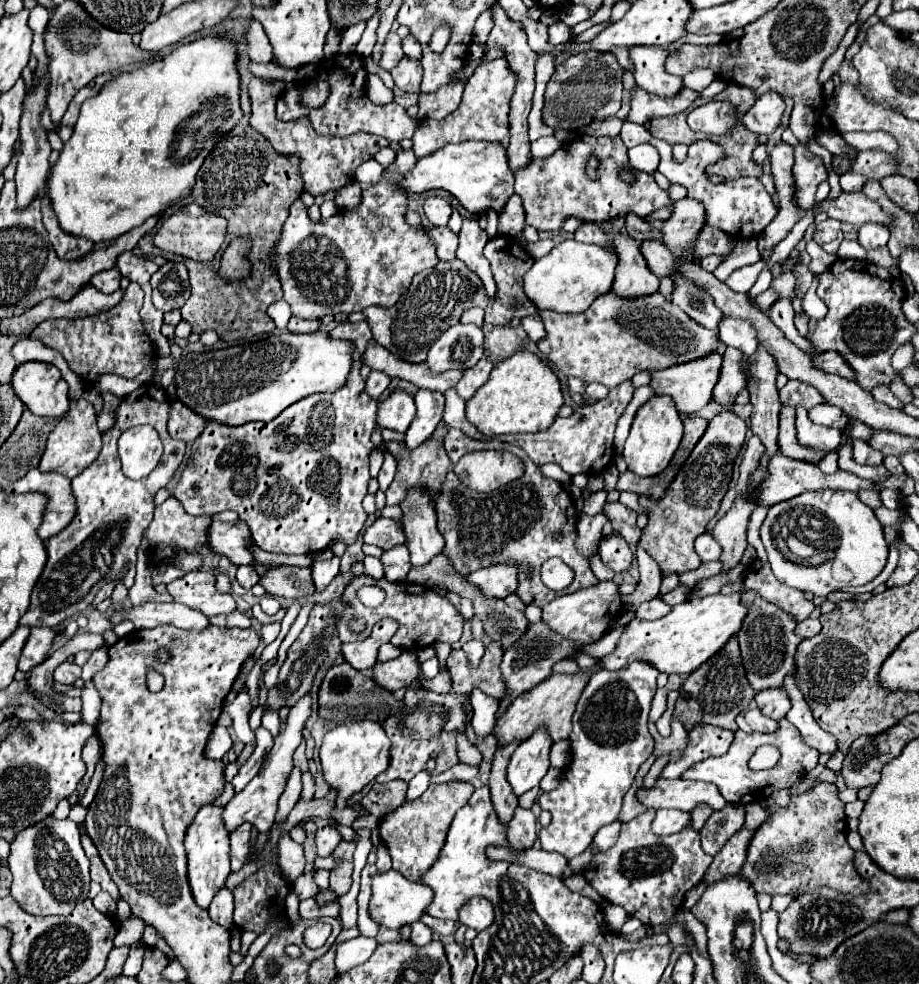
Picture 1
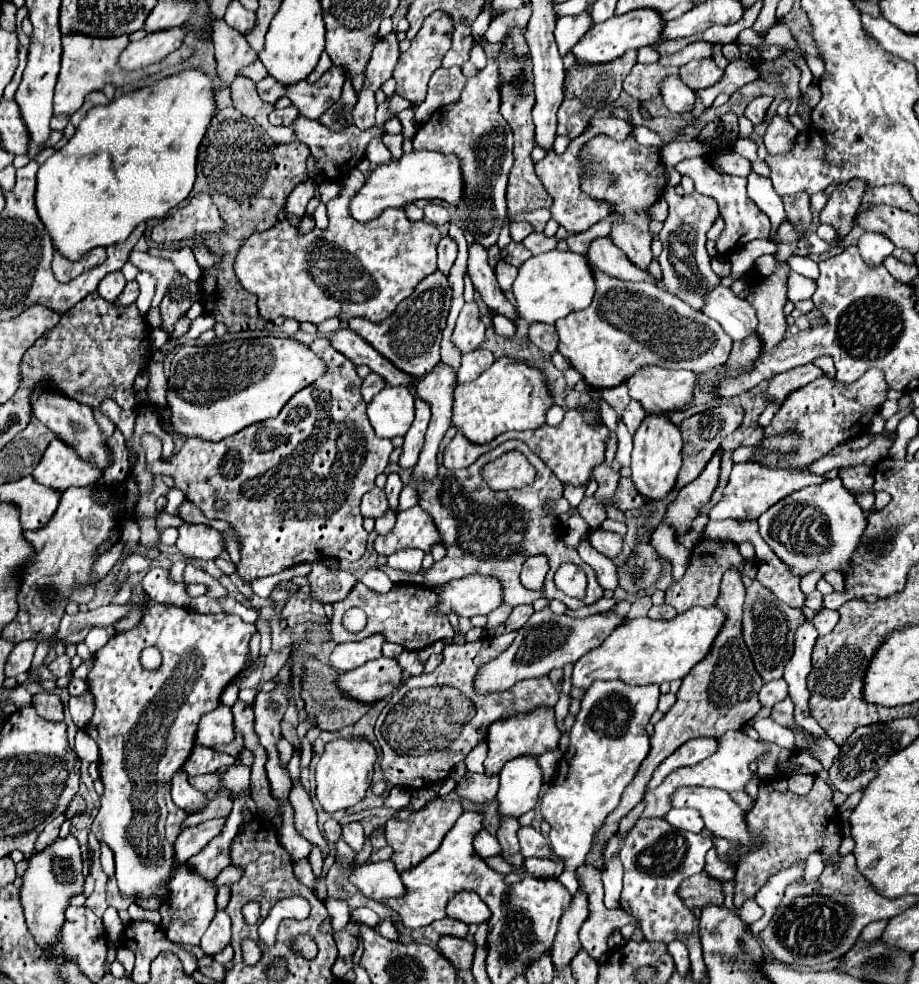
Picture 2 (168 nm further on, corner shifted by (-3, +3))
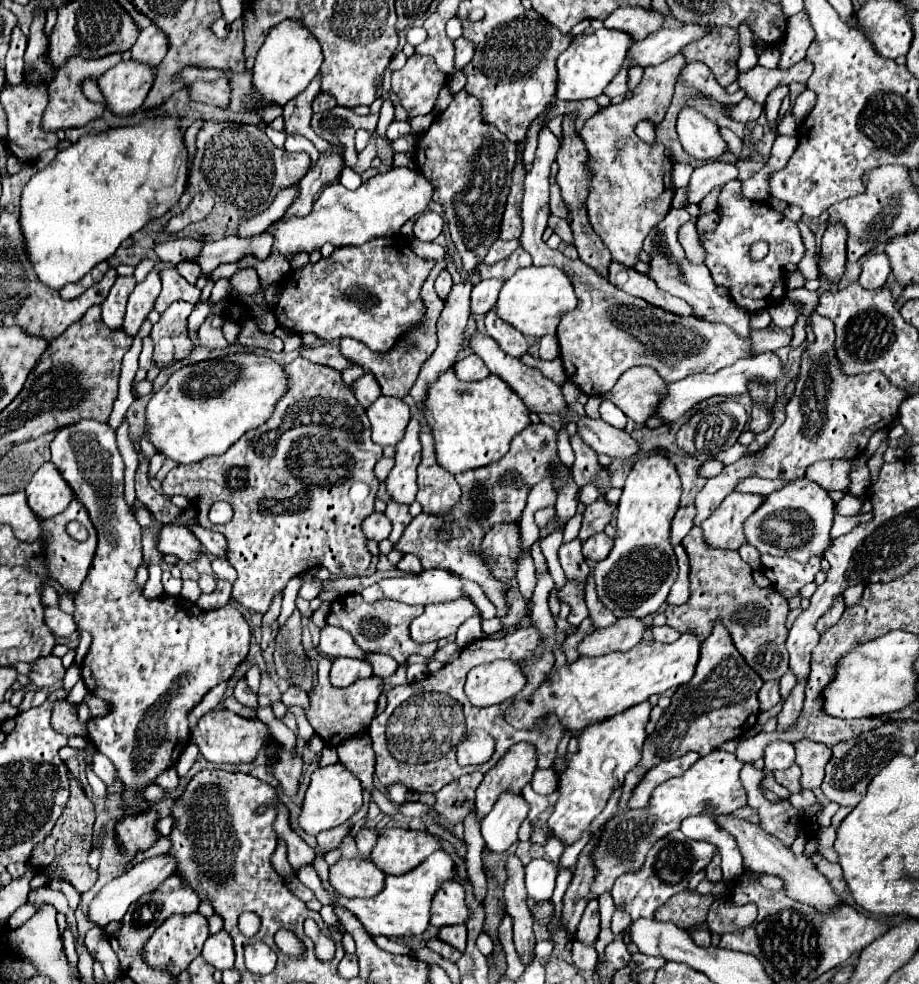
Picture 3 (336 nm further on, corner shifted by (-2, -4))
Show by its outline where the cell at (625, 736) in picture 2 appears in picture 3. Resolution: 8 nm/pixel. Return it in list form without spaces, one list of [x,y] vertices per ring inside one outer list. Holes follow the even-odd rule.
[[[641,702],[577,732],[579,750],[575,754],[565,754],[565,770],[559,776],[559,800],[547,820],[547,826],[563,846],[571,846],[583,836],[595,816],[599,816],[607,806],[611,794],[623,784],[627,772],[639,764],[643,742],[647,738],[645,726],[649,722],[649,714],[651,704]]]

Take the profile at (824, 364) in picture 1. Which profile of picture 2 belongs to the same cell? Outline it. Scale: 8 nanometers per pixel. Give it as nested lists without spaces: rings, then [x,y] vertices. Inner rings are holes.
[[[812,363],[802,365],[802,367],[798,367],[798,369],[790,369],[790,371],[786,371],[786,373],[780,373],[780,375],[776,375],[776,377],[770,381],[770,385],[768,385],[768,389],[766,389],[766,401],[768,401],[768,403],[780,403],[780,405],[782,405],[784,399],[786,399],[792,391],[796,391],[796,389],[808,385],[810,381],[818,379],[820,375],[824,375],[824,371],[818,369],[818,367],[812,365]]]

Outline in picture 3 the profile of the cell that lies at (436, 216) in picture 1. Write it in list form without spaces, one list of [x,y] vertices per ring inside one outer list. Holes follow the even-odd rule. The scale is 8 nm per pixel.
[[[425,212],[415,220],[415,236],[419,240],[435,240],[443,230],[443,218],[437,212]]]

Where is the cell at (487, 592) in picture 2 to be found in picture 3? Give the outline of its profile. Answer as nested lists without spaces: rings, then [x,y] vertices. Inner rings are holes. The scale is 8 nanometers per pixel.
[[[461,596],[449,602],[429,604],[425,606],[425,612],[413,620],[411,624],[411,636],[413,640],[429,642],[429,640],[441,640],[445,636],[451,636],[457,632],[457,628],[471,616],[479,616],[479,608],[473,604],[471,598]]]

